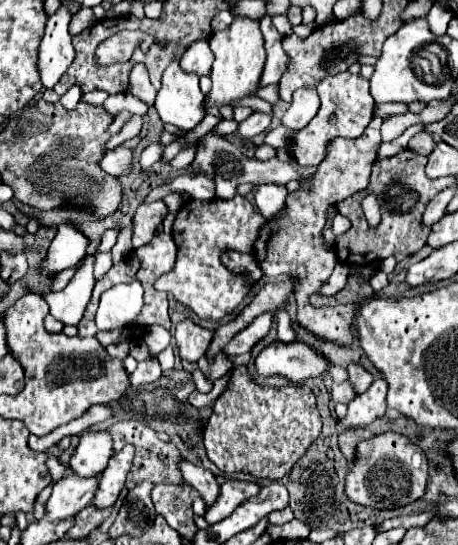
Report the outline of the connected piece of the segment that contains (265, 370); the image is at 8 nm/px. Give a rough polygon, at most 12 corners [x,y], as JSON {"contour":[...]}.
{"contour":[[273,341],[257,355],[261,377],[291,383],[329,363],[305,343]]}

